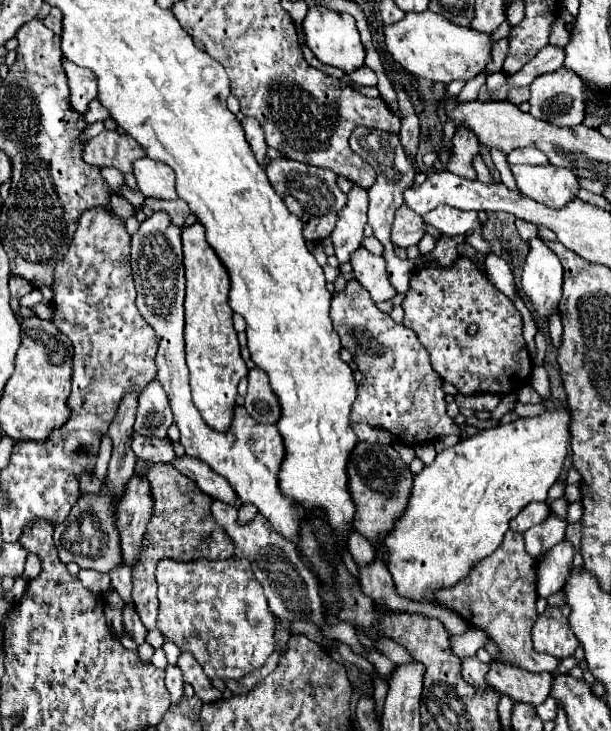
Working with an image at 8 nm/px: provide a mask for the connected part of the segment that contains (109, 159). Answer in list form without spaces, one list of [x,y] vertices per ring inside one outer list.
[[[103,130],[85,144],[83,158],[93,166],[113,166],[123,174],[133,172],[133,162],[145,158],[145,150],[135,138],[117,130]]]

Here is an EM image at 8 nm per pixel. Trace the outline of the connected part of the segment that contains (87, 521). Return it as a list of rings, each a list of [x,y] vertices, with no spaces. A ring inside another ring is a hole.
[[[129,390],[117,410],[117,416],[113,418],[109,426],[109,436],[113,438],[113,456],[109,460],[109,470],[105,476],[105,482],[99,492],[95,494],[81,494],[75,506],[71,508],[69,516],[55,526],[53,542],[57,546],[59,558],[63,562],[77,562],[81,568],[93,568],[97,572],[109,574],[111,570],[119,568],[123,564],[121,556],[121,542],[119,542],[119,528],[117,528],[117,506],[123,498],[123,490],[127,488],[127,482],[135,474],[135,462],[137,456],[131,450],[131,434],[133,434],[133,422],[135,422],[135,410],[137,410],[137,392]]]

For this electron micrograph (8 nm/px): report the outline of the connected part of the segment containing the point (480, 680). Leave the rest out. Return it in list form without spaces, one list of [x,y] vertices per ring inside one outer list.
[[[469,656],[469,658],[463,658],[461,660],[461,672],[463,672],[463,678],[477,686],[477,688],[487,688],[487,682],[485,682],[485,674],[487,674],[487,664],[483,664],[477,656]]]

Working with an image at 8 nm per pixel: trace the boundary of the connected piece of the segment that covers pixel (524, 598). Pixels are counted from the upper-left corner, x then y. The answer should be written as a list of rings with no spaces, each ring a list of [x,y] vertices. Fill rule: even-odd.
[[[509,530],[501,546],[487,558],[479,560],[471,568],[471,574],[467,578],[463,578],[455,586],[435,590],[433,604],[455,610],[471,626],[485,630],[489,638],[499,646],[501,662],[521,666],[535,674],[555,672],[559,660],[551,658],[549,654],[537,654],[531,642],[531,628],[537,618],[535,582],[537,582],[537,562],[525,552],[523,534]]]

